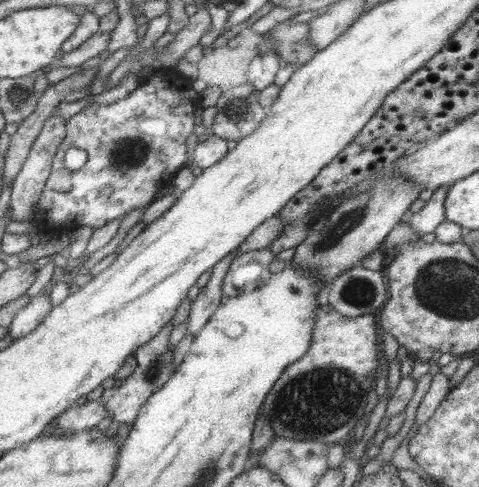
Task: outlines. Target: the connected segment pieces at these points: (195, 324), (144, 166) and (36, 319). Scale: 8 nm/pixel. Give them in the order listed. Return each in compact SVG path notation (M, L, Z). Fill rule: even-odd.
M236 250L228 253L223 259L219 260L212 266L212 274L205 286L199 290L197 296L190 302L190 312L186 319L186 334L195 336L198 330L209 321L213 312L220 305L221 283L227 273L229 263L237 256Z
M154 72L140 81L129 94L111 104L91 103L83 107L73 118L67 121L68 133L54 156L52 177L43 190L42 198L37 202L35 224L38 231L50 238L61 237L75 226L91 229L102 228L115 218L120 218L135 209L147 207L155 199L155 194L163 184L174 179L187 158L185 142L191 132L196 132L194 109L199 102L187 104L189 94L177 94L185 88L187 82L175 72ZM77 145L87 151L87 160L81 169L71 171L66 168L67 149Z
M40 292L38 295L31 297L31 301L23 310L21 310L13 320L10 327L10 334L13 341L29 336L33 330L40 326L45 318L52 313L53 304L51 296Z

